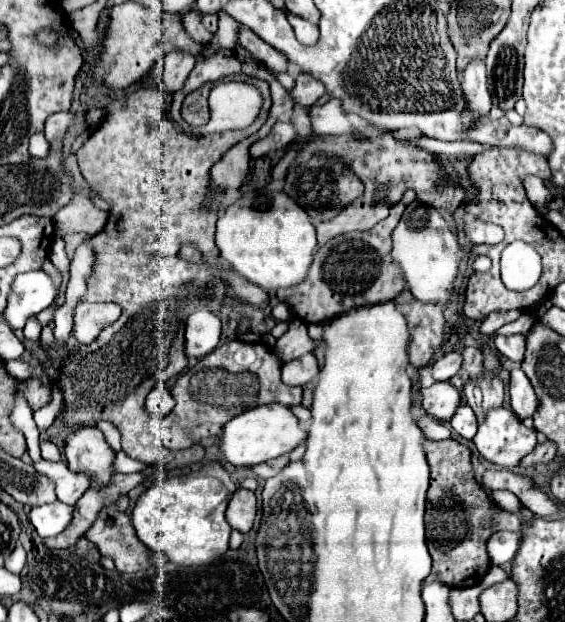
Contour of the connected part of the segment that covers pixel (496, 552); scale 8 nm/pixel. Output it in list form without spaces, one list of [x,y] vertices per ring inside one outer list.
[[[493,532],[487,540],[487,552],[491,556],[491,564],[503,566],[511,562],[521,544],[521,532]]]

